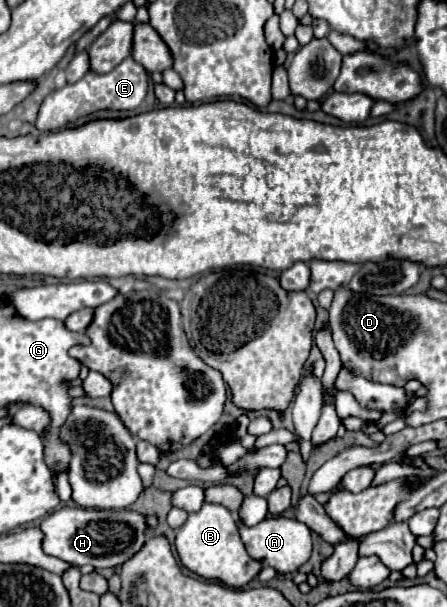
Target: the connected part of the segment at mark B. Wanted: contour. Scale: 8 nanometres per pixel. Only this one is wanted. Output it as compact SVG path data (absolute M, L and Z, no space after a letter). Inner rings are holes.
M203 504L201 510L191 512L185 524L177 530L175 536L175 548L179 554L179 560L185 568L191 572L207 578L207 580L221 580L223 584L231 588L243 588L247 582L251 582L259 570L263 568L261 562L253 560L239 536L237 522L233 520L233 514L221 506L221 504Z

